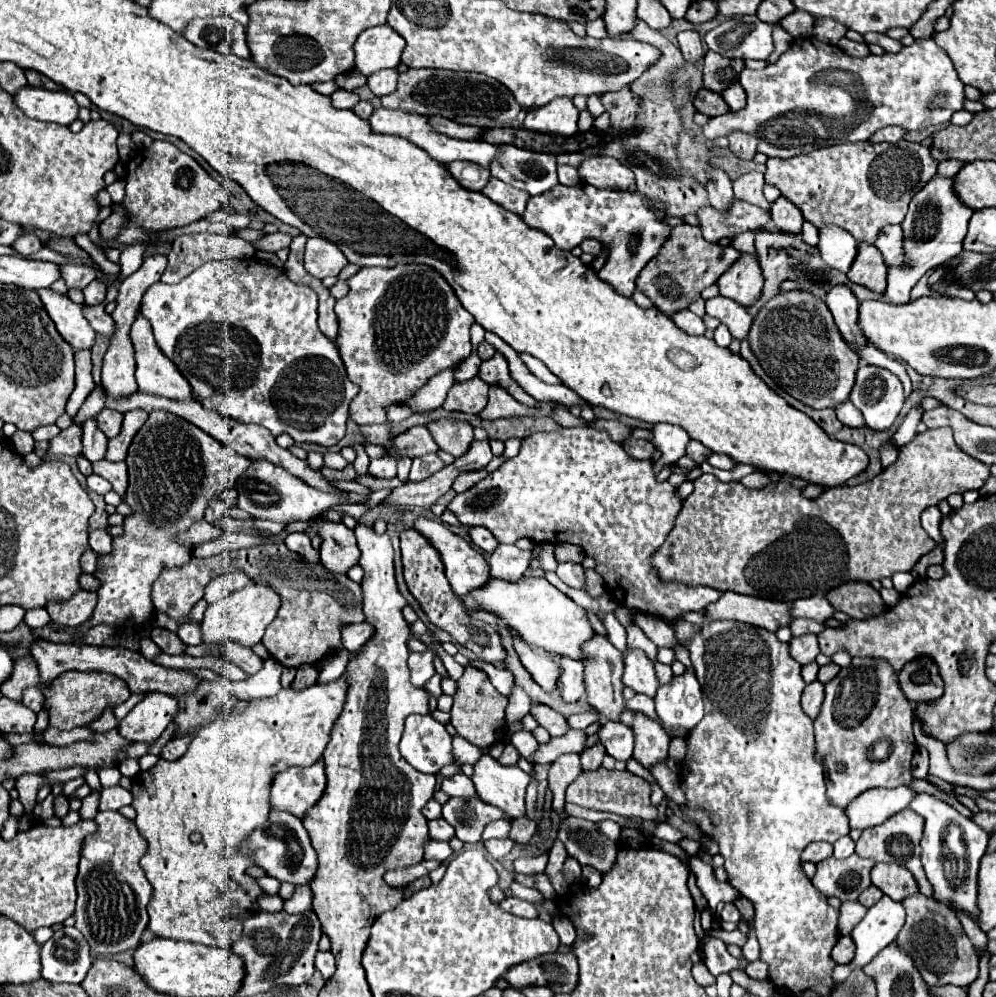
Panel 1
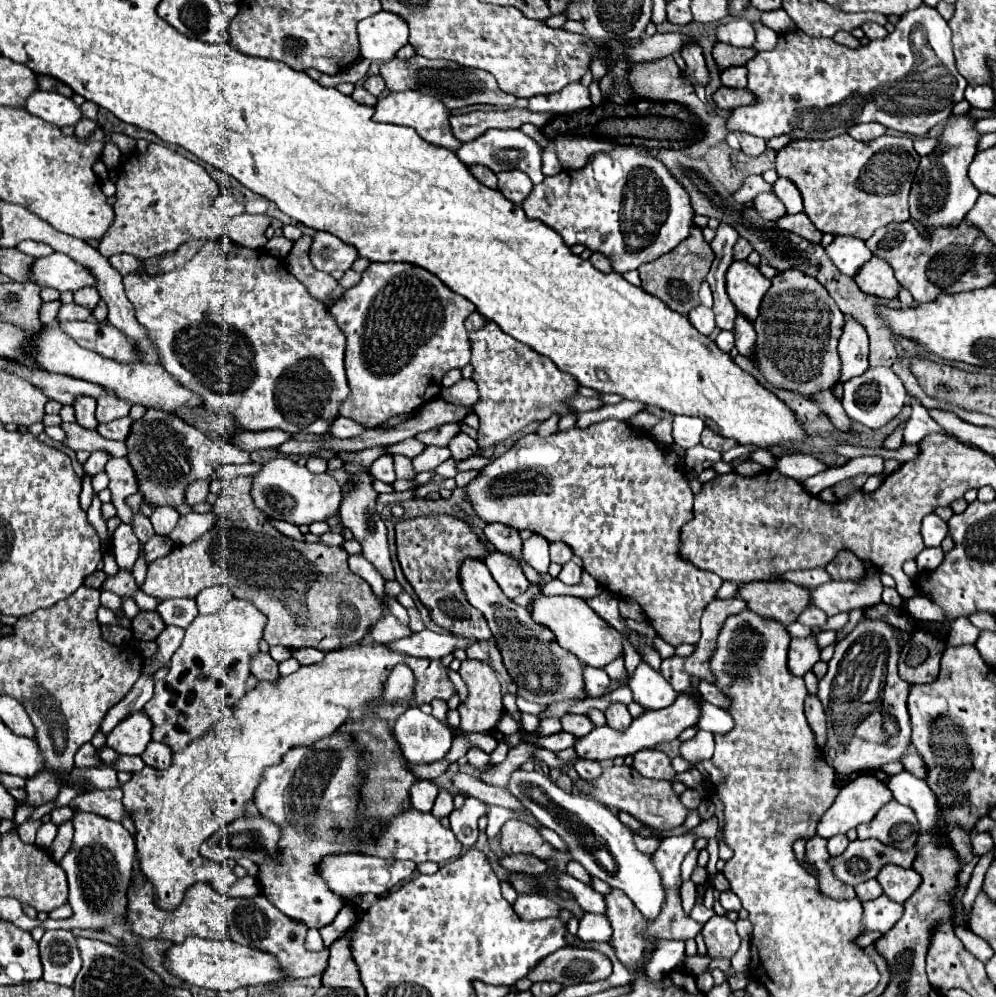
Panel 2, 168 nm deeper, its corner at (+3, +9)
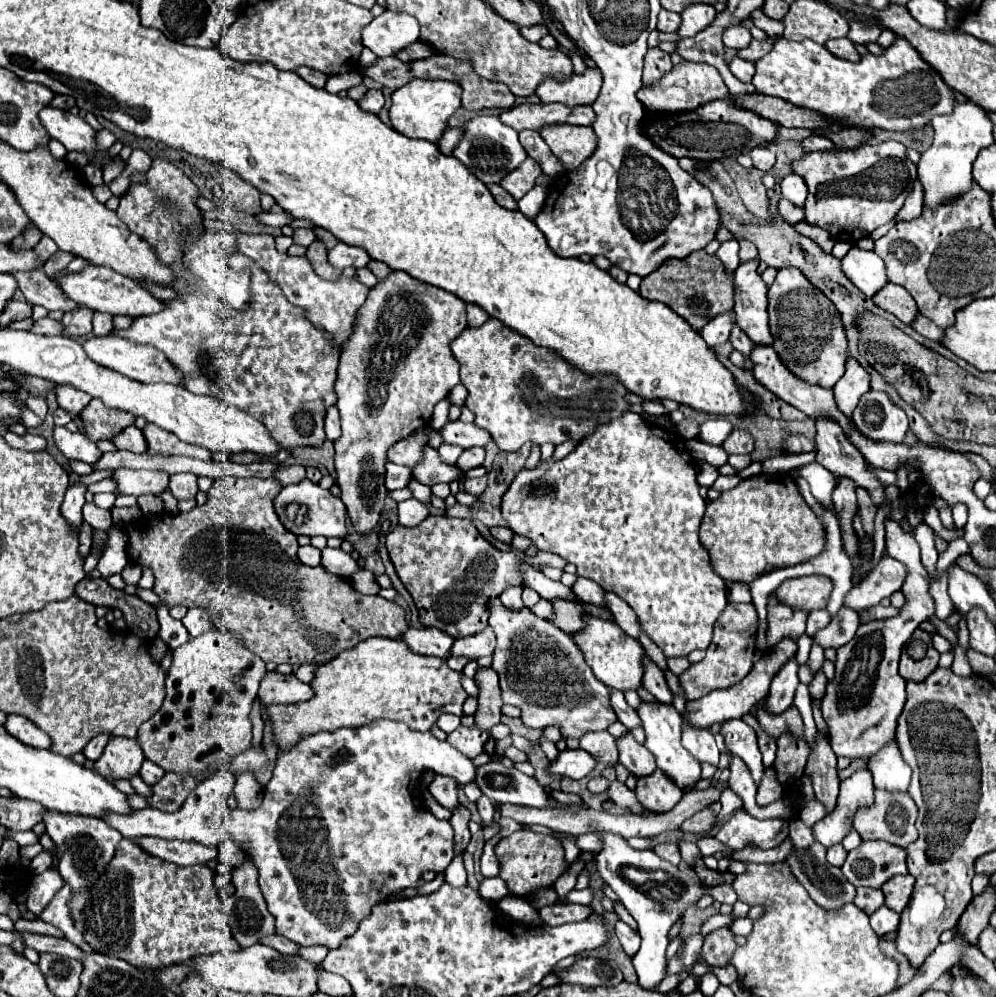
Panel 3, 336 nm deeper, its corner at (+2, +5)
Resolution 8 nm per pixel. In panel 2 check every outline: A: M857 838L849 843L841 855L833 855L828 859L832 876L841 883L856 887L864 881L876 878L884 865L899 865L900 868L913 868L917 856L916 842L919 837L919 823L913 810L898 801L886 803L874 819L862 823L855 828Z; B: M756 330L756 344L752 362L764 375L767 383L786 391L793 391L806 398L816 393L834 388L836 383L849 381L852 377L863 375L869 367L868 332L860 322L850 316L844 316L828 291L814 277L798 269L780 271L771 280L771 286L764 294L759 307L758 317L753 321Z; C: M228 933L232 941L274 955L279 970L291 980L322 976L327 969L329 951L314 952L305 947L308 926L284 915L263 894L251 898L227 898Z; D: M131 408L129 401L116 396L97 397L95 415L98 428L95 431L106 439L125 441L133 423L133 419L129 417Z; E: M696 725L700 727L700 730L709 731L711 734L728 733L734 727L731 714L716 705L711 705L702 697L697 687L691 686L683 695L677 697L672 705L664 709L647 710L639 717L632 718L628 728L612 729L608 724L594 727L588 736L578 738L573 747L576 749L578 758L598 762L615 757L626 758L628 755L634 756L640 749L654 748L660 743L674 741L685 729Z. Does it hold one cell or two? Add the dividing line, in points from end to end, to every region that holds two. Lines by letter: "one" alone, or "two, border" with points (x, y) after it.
A: two, border (856, 838), (872, 837), (901, 849), (915, 847)
B: two, border (845, 316), (836, 347), (840, 362), (840, 381)
C: one
D: two, border (128, 416), (122, 416), (98, 424)
E: two, border (683, 695), (690, 695), (698, 703), (701, 714), (696, 722), (697, 724)

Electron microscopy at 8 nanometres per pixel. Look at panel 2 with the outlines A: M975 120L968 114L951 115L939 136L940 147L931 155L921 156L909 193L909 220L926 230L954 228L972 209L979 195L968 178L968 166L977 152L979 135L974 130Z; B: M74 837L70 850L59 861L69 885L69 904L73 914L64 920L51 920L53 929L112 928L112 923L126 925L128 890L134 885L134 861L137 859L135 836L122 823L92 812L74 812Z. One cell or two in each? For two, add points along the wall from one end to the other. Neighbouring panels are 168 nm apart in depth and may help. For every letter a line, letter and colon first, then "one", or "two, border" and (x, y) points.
A: one
B: one

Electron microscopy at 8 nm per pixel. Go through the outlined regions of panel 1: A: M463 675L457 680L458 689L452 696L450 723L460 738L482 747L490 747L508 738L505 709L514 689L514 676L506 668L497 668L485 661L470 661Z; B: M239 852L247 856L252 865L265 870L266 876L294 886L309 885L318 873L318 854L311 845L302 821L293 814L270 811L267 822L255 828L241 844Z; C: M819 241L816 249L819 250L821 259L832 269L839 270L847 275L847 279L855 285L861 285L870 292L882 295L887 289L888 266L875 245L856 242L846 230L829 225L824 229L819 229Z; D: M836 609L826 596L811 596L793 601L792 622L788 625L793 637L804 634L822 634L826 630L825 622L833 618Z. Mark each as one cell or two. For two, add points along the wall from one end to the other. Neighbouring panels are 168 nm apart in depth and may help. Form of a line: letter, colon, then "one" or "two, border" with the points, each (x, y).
A: two, border (470, 665), (481, 668), (493, 685), (507, 699)
B: one
C: two, border (859, 242), (857, 255), (847, 274)
D: two, border (792, 619), (803, 617), (822, 622)

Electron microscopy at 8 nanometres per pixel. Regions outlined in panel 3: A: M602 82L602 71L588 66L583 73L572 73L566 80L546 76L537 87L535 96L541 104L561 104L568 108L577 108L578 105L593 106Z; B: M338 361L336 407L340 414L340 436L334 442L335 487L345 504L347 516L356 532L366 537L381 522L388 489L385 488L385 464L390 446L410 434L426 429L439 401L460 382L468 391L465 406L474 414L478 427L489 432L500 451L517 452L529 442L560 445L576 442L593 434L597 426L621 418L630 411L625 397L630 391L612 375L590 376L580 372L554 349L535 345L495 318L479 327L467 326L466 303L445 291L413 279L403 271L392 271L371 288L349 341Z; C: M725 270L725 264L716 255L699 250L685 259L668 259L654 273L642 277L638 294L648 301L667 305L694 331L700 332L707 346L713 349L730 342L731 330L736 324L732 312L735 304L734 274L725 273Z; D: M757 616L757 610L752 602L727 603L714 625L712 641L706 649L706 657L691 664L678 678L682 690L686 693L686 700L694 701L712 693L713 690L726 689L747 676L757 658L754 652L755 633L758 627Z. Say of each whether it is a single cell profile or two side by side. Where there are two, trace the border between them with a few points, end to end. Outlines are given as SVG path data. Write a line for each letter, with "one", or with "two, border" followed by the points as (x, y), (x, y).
A: one
B: two, border (467, 326), (449, 344), (450, 352), (459, 366), (460, 381)
C: two, border (731, 312), (725, 311), (717, 314), (704, 325), (700, 332)
D: one

